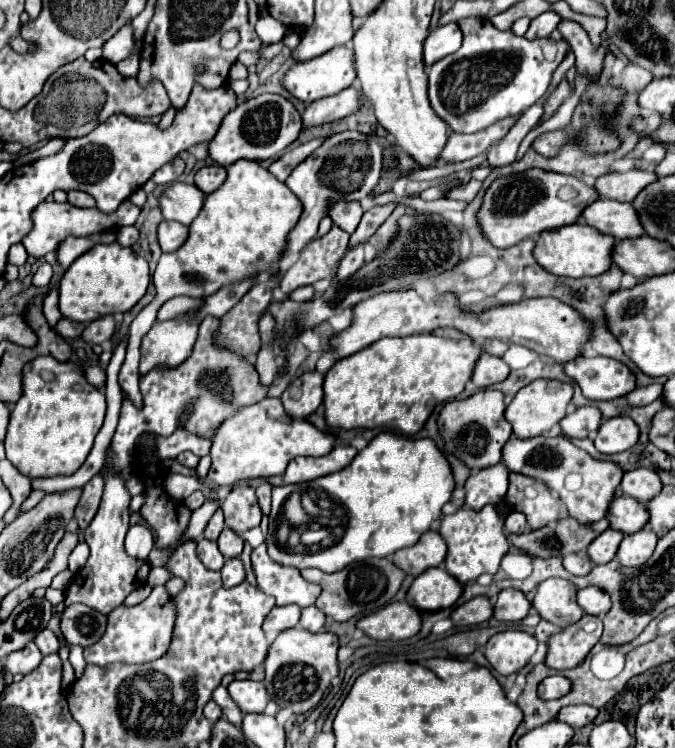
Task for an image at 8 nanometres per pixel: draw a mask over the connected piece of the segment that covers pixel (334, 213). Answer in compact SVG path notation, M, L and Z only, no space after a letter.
M336 200L336 204L332 204L332 208L330 208L330 218L334 220L334 224L338 224L348 234L352 234L356 230L362 214L364 214L364 210L362 210L360 202Z

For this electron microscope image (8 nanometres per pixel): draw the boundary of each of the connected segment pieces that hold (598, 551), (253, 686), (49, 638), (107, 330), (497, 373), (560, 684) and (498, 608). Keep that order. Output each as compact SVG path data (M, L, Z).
M608 528L600 536L596 536L588 546L588 556L592 558L592 562L594 564L610 562L616 556L616 550L618 550L622 536L624 536L622 532L612 530L612 528Z
M234 680L228 686L228 692L242 712L264 712L266 704L268 704L266 688L262 682Z
M42 630L38 636L36 636L36 646L40 648L40 652L46 656L46 654L56 654L60 650L60 642L56 638L56 634L52 630Z
M102 316L100 320L94 320L86 326L84 330L84 340L90 344L102 344L106 340L110 340L116 332L116 322L114 316Z
M482 354L482 356L478 358L478 362L476 362L474 372L472 372L472 382L474 382L476 386L484 388L484 386L502 382L508 374L510 374L510 368L508 368L498 356Z
M554 674L554 676L548 676L540 682L538 686L538 696L542 700L552 700L552 698L560 698L564 696L566 692L570 690L570 680L560 676L560 674Z
M502 590L494 600L494 618L502 622L522 620L530 610L530 600L520 590Z

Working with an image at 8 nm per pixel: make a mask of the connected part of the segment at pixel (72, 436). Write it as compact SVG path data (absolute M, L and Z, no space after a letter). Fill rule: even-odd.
M40 356L26 364L24 368L24 394L14 404L10 412L10 424L6 430L4 446L6 446L6 458L16 466L16 470L28 478L48 478L48 476L70 476L76 472L88 452L92 450L94 436L98 434L102 422L106 416L106 398L104 392L94 388L86 382L82 368L72 362L58 362L52 356ZM44 372L52 372L54 378L48 380Z

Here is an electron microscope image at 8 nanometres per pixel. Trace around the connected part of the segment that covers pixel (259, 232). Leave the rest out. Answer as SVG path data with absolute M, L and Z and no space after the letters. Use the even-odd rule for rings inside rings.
M238 160L236 164L228 166L228 178L226 182L212 194L206 196L206 202L202 206L202 212L198 218L190 224L190 236L184 242L182 248L170 254L162 254L158 260L158 266L154 270L154 284L156 284L156 298L144 307L135 317L130 325L128 337L128 352L126 360L120 368L118 382L124 390L124 394L140 408L142 406L142 396L138 390L138 364L140 364L140 345L143 336L150 330L156 320L157 312L170 298L186 294L192 298L198 296L210 296L218 292L218 288L224 288L226 284L242 282L246 278L260 276L262 272L268 276L280 276L280 260L286 250L286 240L288 232L296 226L296 222L302 216L302 204L300 198L282 182L278 182L266 168L262 168L258 162L250 160Z

